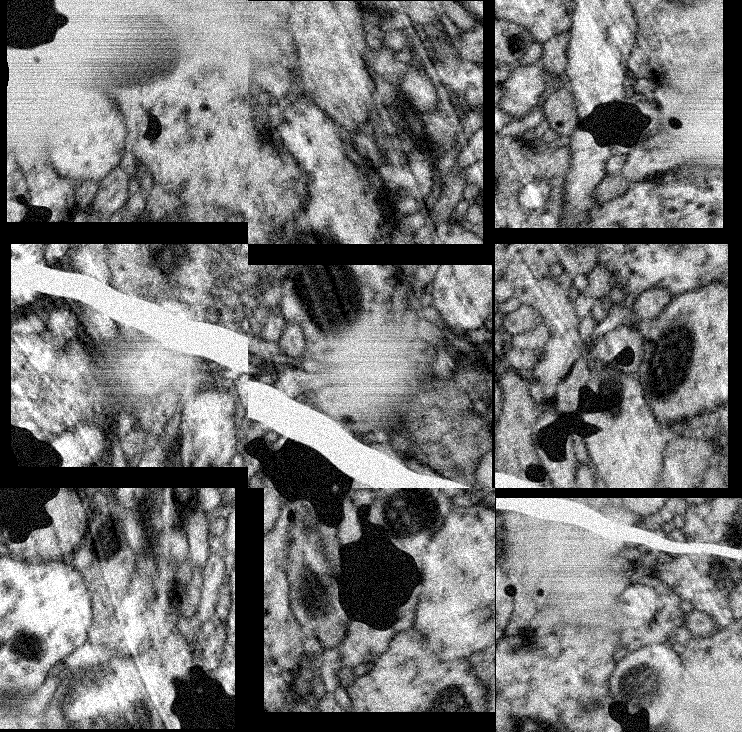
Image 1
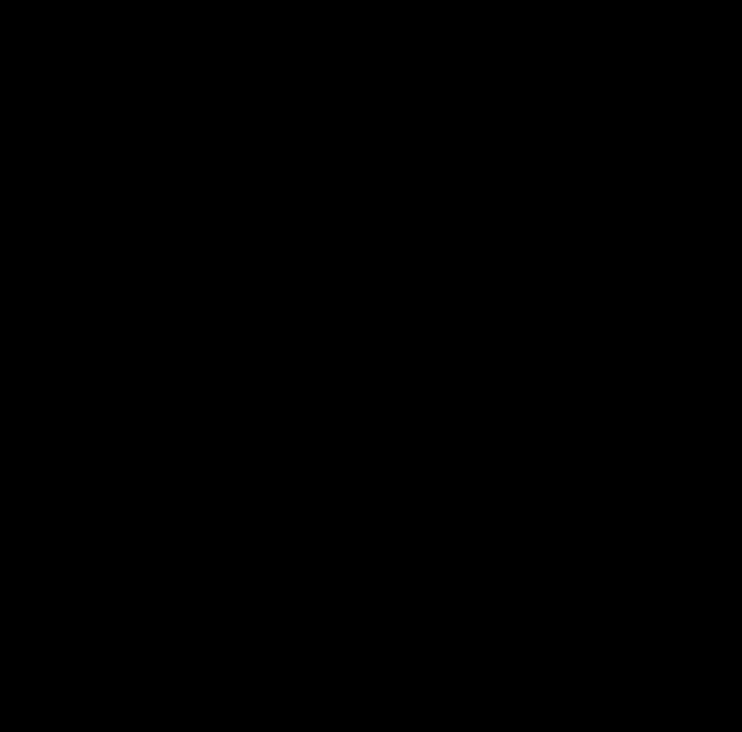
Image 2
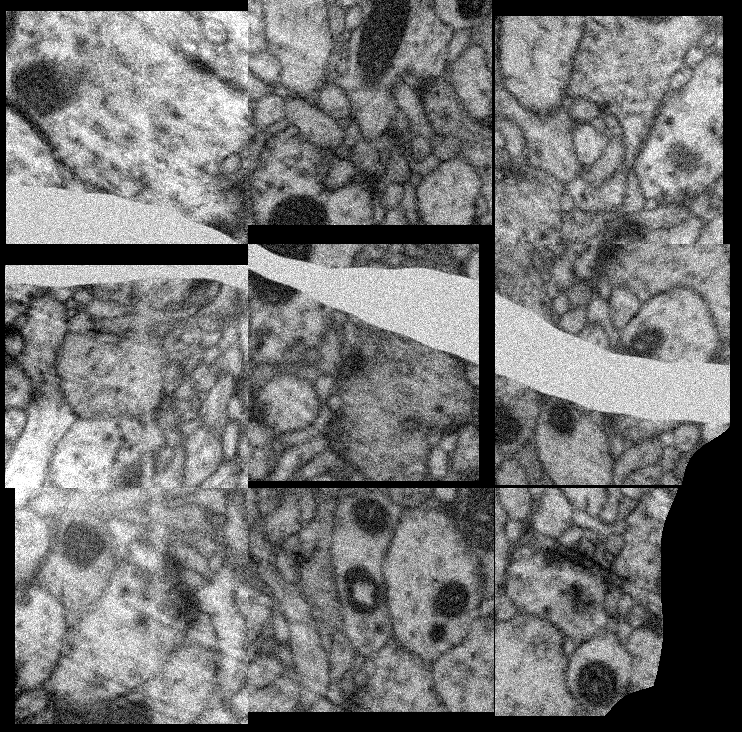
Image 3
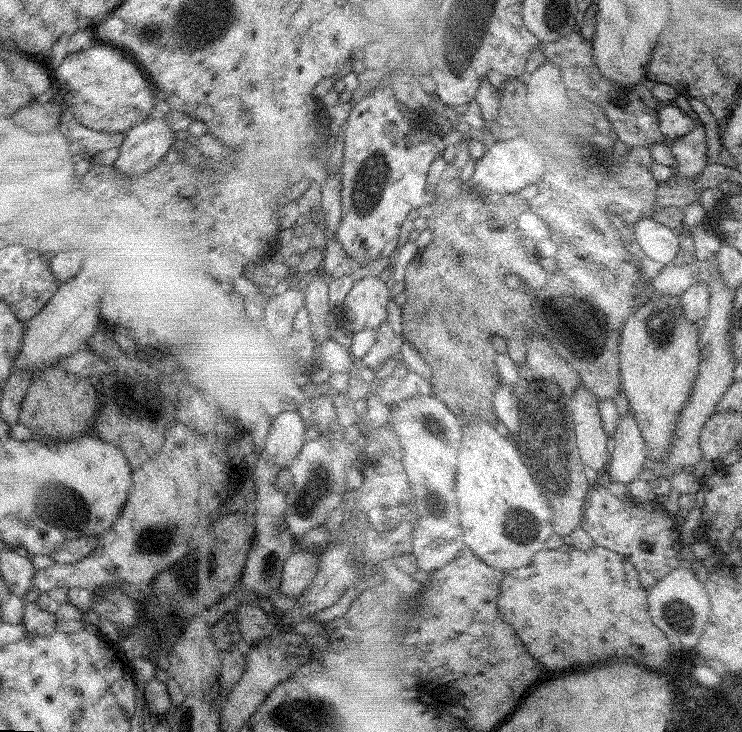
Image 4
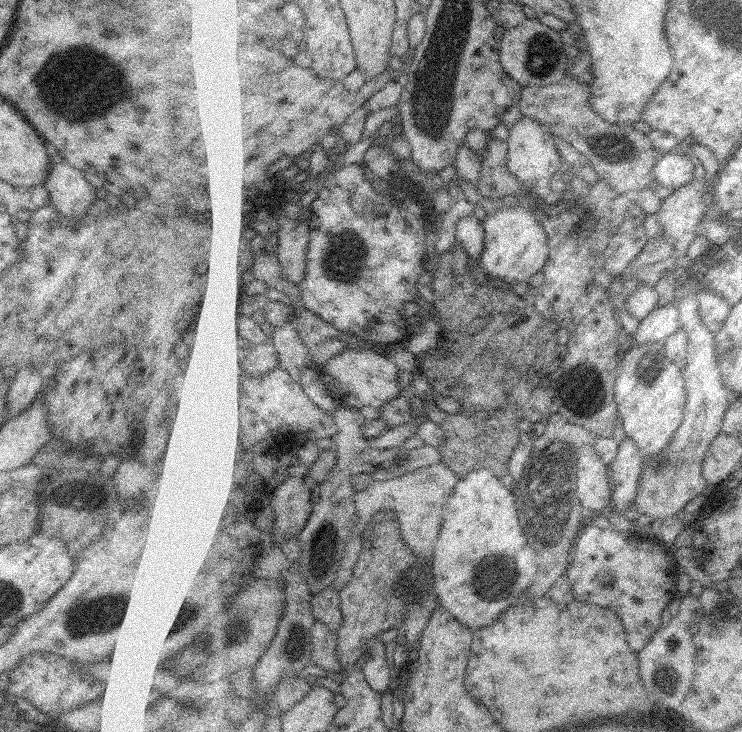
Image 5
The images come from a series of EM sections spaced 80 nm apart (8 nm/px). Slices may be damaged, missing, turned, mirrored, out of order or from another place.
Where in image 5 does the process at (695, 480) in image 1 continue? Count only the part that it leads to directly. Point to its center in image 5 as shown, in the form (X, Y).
(727, 455)

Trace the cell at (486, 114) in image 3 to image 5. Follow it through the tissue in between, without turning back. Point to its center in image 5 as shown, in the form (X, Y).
(533, 156)

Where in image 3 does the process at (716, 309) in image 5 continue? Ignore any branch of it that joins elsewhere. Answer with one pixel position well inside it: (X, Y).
(625, 305)

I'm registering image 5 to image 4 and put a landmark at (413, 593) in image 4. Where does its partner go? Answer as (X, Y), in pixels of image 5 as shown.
(402, 659)

